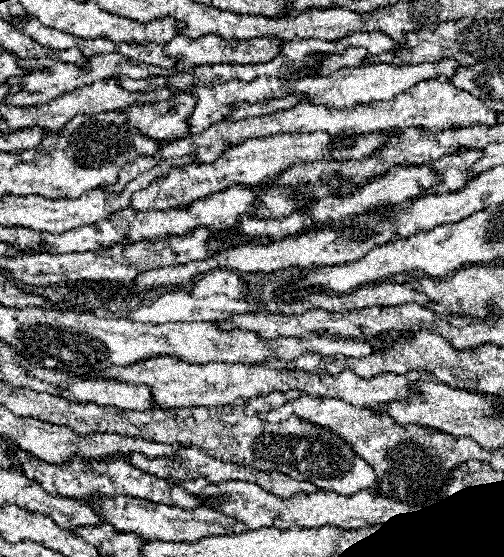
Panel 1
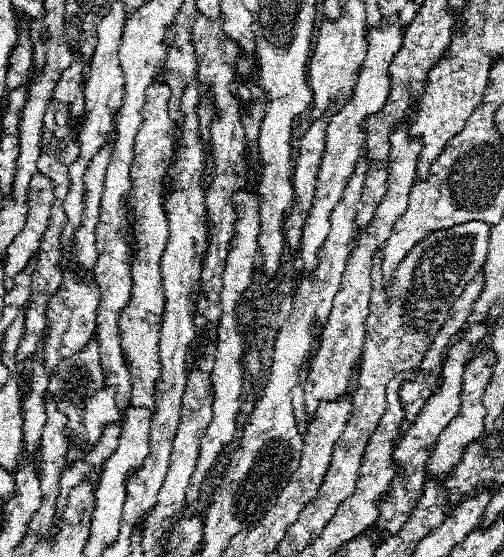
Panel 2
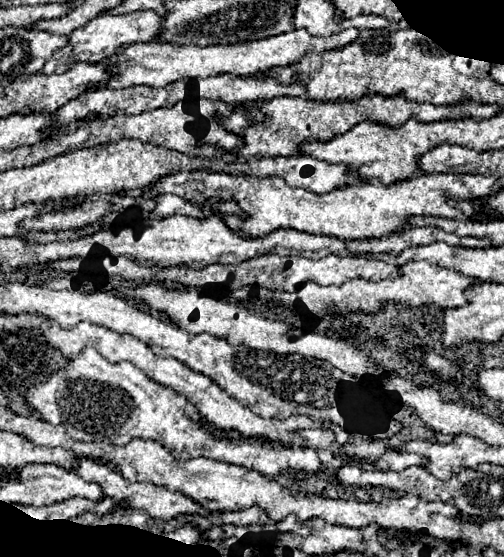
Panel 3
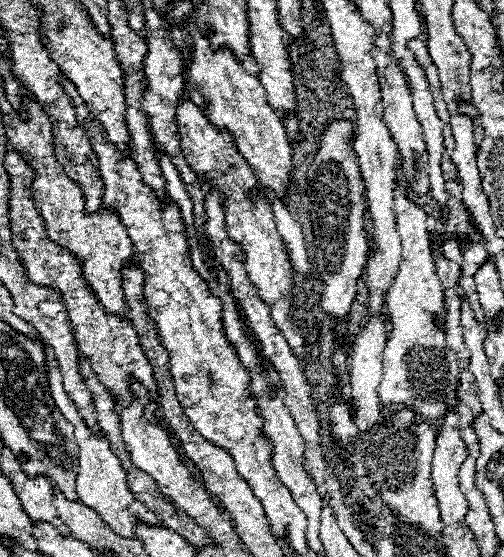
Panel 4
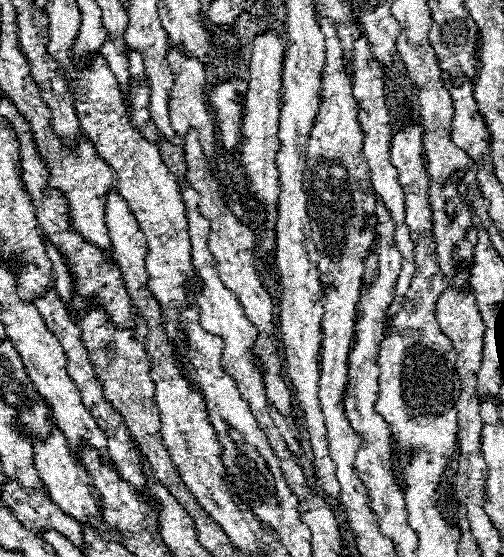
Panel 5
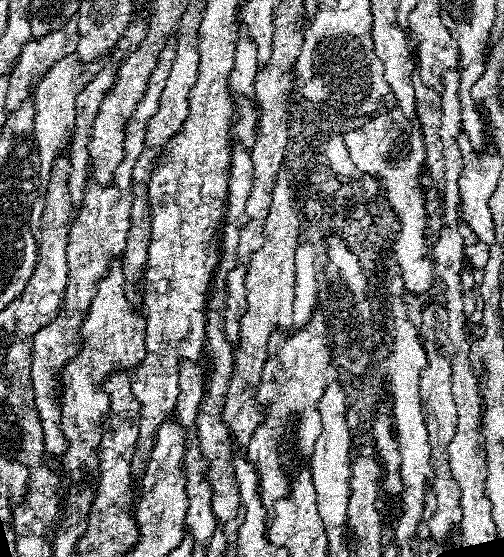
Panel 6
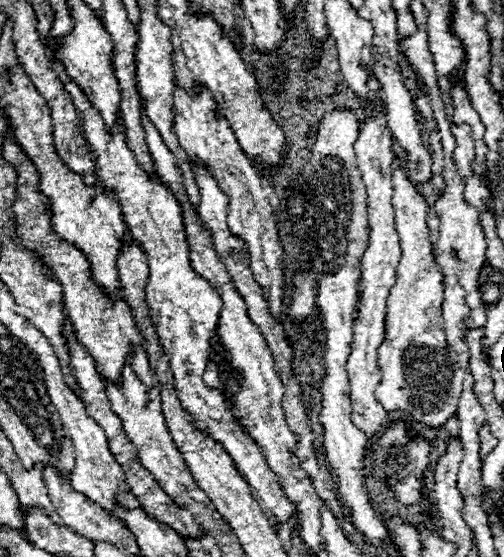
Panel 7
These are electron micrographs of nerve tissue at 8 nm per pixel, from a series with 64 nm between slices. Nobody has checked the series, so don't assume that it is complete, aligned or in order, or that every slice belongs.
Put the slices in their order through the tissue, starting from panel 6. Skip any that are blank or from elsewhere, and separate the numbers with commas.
6, 4, 7, 3, 5, 1, 2

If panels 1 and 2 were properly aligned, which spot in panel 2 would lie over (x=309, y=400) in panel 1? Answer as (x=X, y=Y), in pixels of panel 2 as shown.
(x=385, y=260)

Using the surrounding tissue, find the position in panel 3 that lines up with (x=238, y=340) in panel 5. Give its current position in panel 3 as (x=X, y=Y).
(x=198, y=245)

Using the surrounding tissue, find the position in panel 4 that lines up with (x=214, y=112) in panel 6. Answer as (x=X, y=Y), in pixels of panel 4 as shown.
(x=260, y=449)

